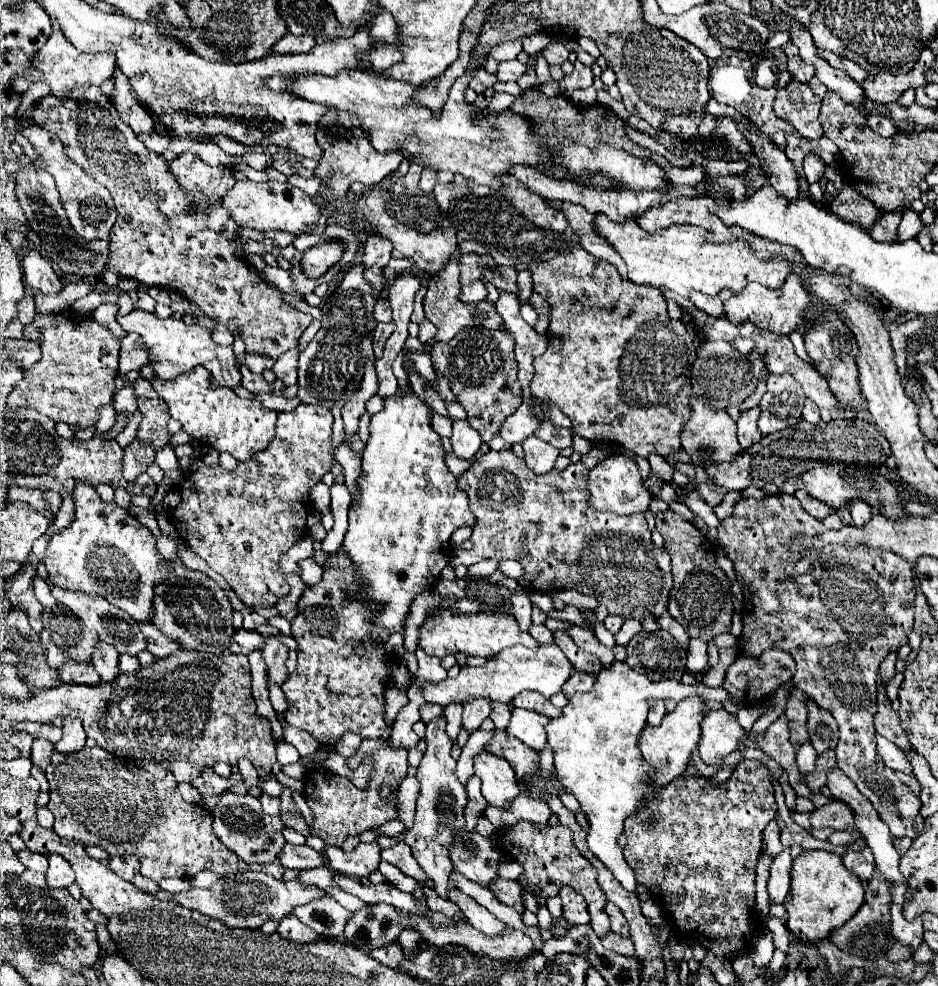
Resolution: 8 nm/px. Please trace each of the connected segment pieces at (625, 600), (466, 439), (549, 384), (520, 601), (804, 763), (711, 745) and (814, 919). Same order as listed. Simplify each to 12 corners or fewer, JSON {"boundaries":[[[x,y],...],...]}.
{"boundaries":[[[513,450],[457,476],[473,548],[527,592],[577,590],[657,620],[669,552],[643,514],[587,504],[587,468]],[[455,420],[451,442],[453,454],[473,458],[481,436],[467,424]],[[583,248],[551,304],[531,394],[571,432],[681,450],[693,338],[663,294]],[[513,592],[513,616],[521,628],[531,628],[531,600]],[[811,744],[797,748],[797,764],[803,774],[813,770],[817,752]],[[723,708],[701,724],[699,756],[717,766],[745,734]],[[835,852],[795,858],[787,928],[827,938],[865,900]]]}

